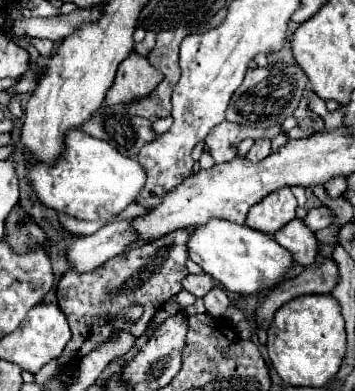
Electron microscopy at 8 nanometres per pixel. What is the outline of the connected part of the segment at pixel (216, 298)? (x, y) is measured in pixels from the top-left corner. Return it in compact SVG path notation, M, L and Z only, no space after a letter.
M218 283L214 285L214 289L204 297L204 305L212 317L224 317L230 301L228 301L228 295L222 289L222 285L218 285Z

